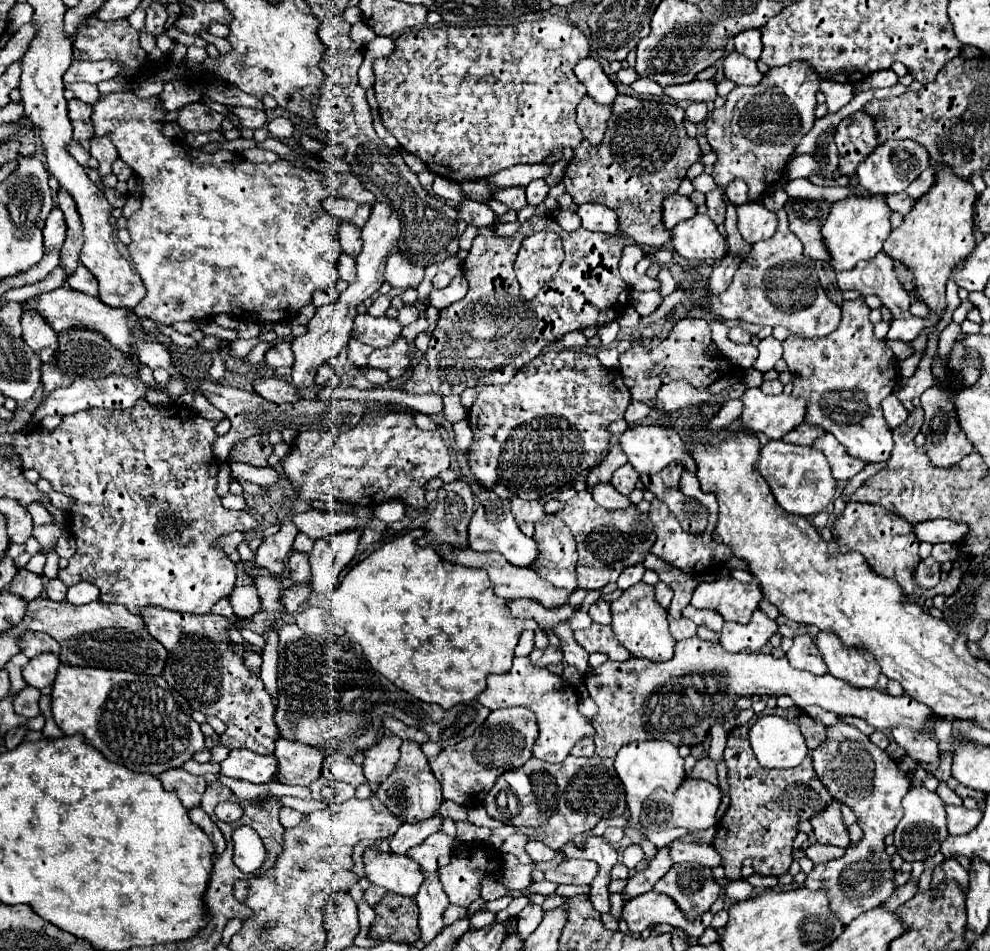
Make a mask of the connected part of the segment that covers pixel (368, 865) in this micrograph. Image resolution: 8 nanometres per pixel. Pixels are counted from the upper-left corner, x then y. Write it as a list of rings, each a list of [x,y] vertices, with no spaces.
[[[367,847],[363,853],[363,869],[373,885],[407,897],[413,897],[423,883],[423,875],[415,861],[407,855],[395,855],[391,851],[387,853]]]

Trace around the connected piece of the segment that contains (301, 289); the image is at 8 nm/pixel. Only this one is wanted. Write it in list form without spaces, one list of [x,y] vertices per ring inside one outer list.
[[[123,91],[123,93],[107,93],[107,95],[99,95],[99,99],[93,103],[93,115],[91,115],[91,123],[95,129],[95,137],[103,137],[109,135],[111,143],[117,147],[119,159],[123,159],[137,177],[141,177],[143,181],[143,189],[141,189],[141,209],[137,213],[131,215],[129,219],[129,233],[131,233],[131,243],[129,243],[129,251],[135,263],[137,273],[141,275],[147,295],[141,299],[141,303],[133,309],[139,317],[151,317],[163,325],[173,325],[177,321],[201,321],[201,319],[211,319],[217,313],[227,313],[233,315],[237,319],[243,321],[291,321],[299,309],[303,305],[311,303],[311,295],[317,289],[325,289],[329,285],[333,285],[337,281],[337,261],[341,257],[341,243],[339,243],[339,223],[335,221],[335,217],[331,213],[327,213],[327,209],[323,209],[323,201],[329,197],[343,197],[343,199],[353,199],[357,203],[369,203],[373,205],[377,201],[377,197],[367,191],[357,177],[353,177],[351,173],[321,173],[321,171],[313,171],[313,169],[301,169],[295,167],[293,163],[279,159],[275,163],[251,163],[241,155],[235,155],[227,149],[217,149],[215,153],[207,153],[203,149],[195,149],[189,147],[187,143],[181,143],[179,139],[171,139],[163,135],[163,117],[165,117],[165,107],[159,99],[159,95],[143,99],[139,95],[135,95],[133,91]]]

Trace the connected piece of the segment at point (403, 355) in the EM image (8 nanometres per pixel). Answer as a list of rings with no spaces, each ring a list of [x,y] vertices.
[[[399,335],[393,345],[389,347],[383,347],[383,349],[375,349],[371,355],[369,355],[369,367],[379,367],[383,369],[389,377],[399,377],[403,375],[409,365],[411,365],[411,357],[409,357],[409,351],[413,347],[409,345],[409,341]]]

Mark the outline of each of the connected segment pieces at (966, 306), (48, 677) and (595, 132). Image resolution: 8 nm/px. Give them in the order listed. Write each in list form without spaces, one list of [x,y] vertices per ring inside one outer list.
[[[968,298],[963,299],[960,305],[953,312],[953,321],[958,325],[961,325],[971,309],[973,309],[972,302]]]
[[[51,651],[39,653],[33,659],[29,659],[29,663],[23,667],[23,679],[33,687],[43,689],[55,681],[59,665],[61,661],[57,653],[51,653]]]
[[[583,97],[577,107],[577,123],[591,145],[599,145],[603,141],[603,133],[607,129],[607,107],[597,105],[591,97]]]

